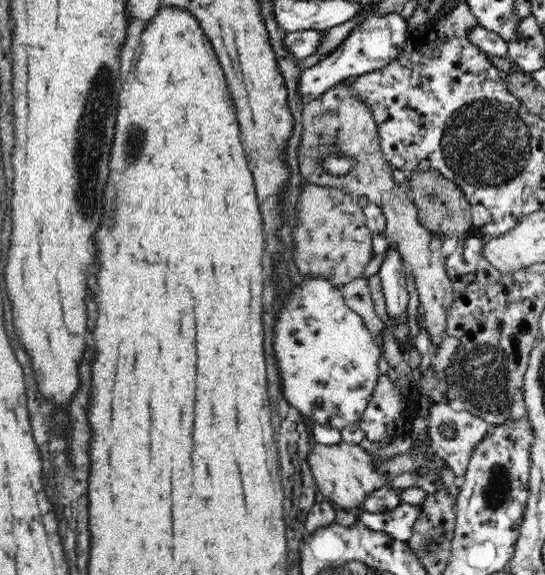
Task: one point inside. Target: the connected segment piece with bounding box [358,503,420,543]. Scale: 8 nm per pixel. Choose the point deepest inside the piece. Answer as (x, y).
(398, 522)

